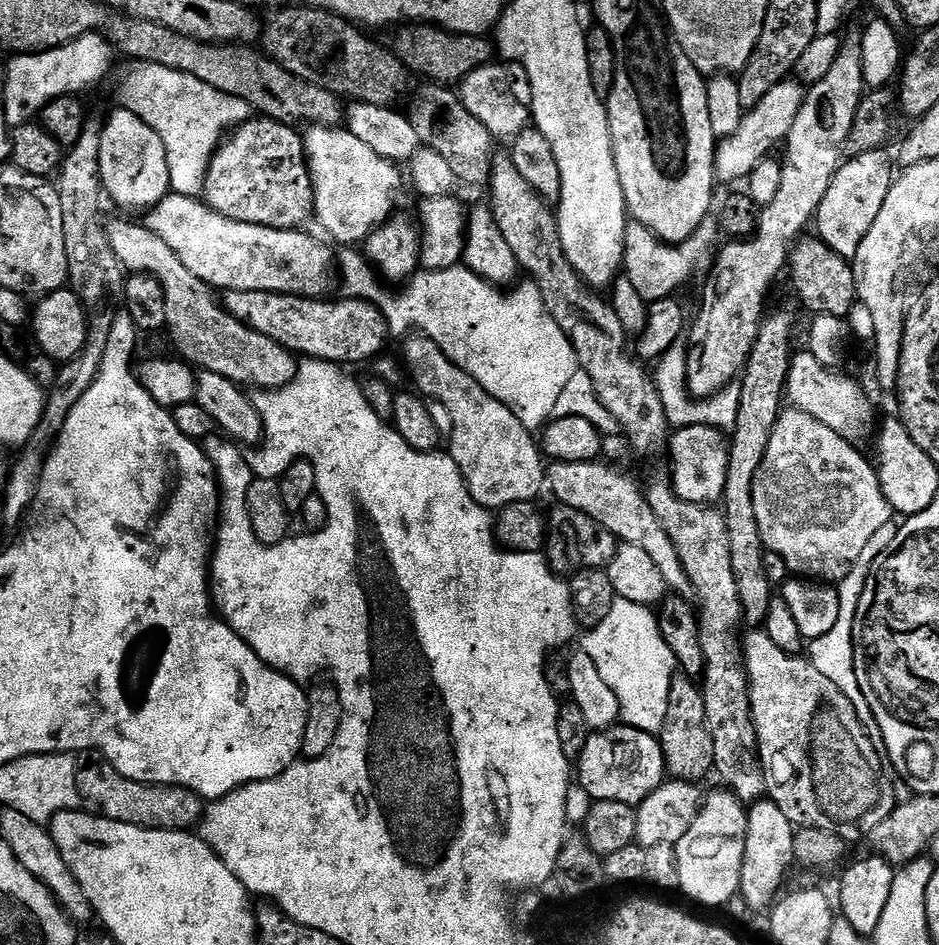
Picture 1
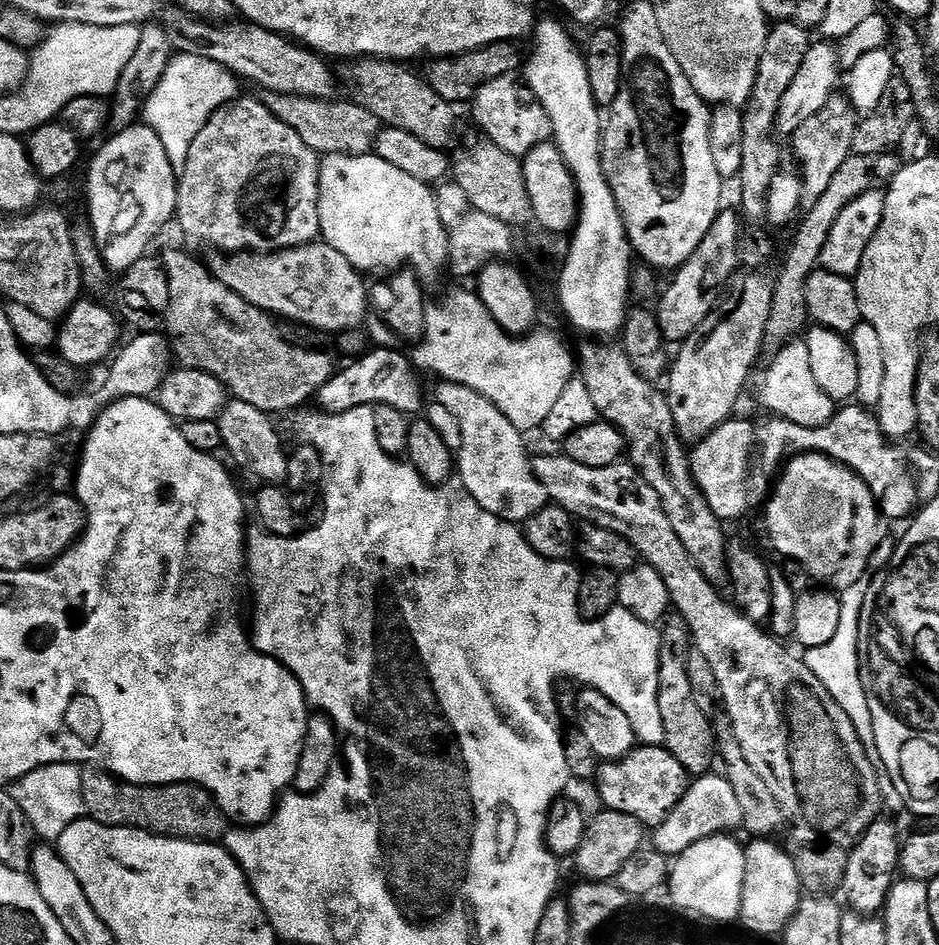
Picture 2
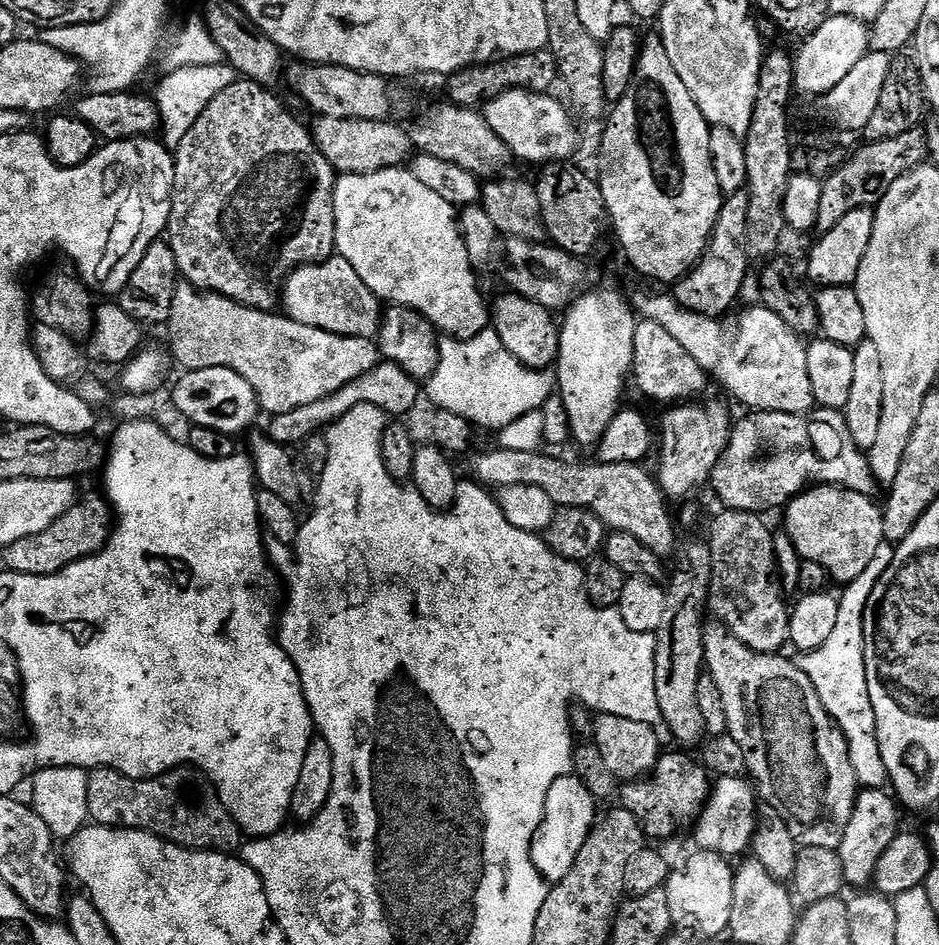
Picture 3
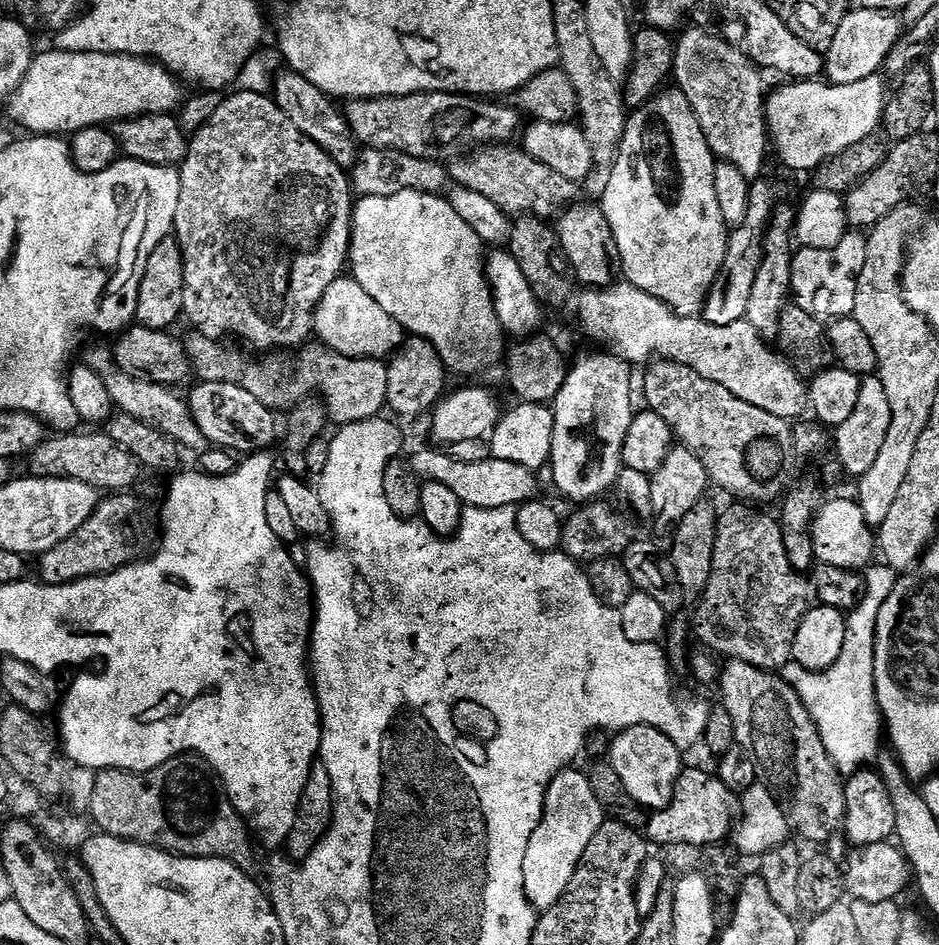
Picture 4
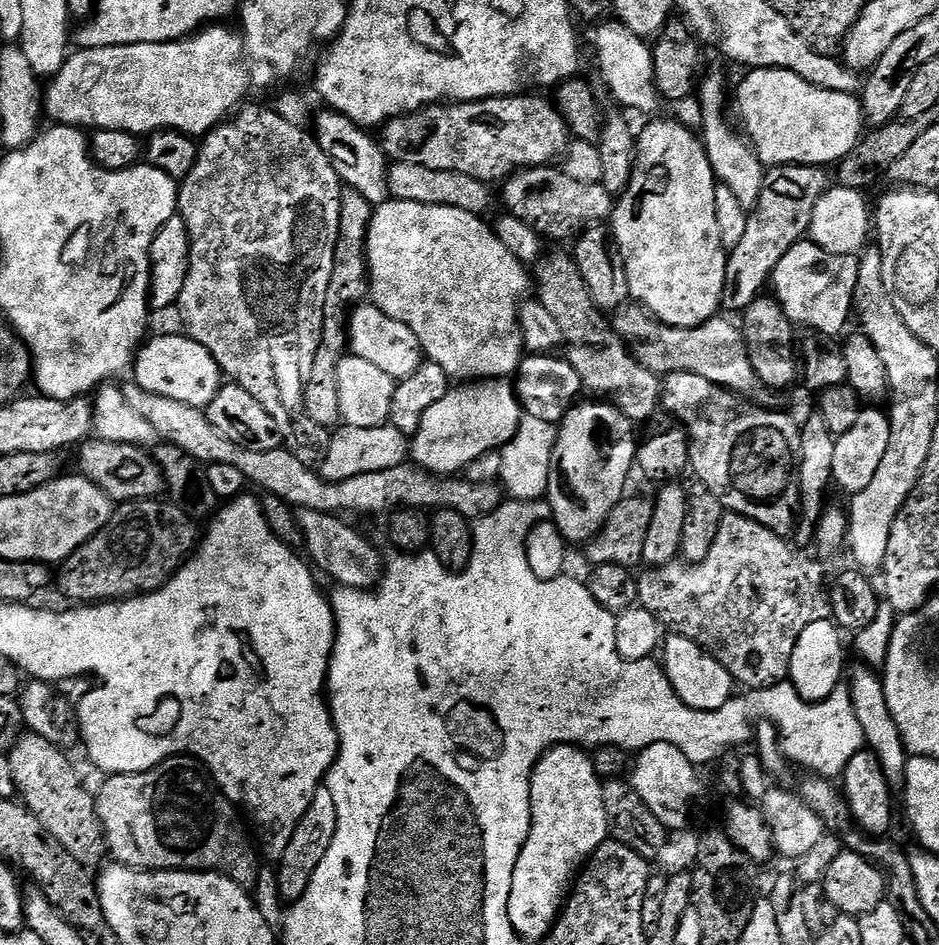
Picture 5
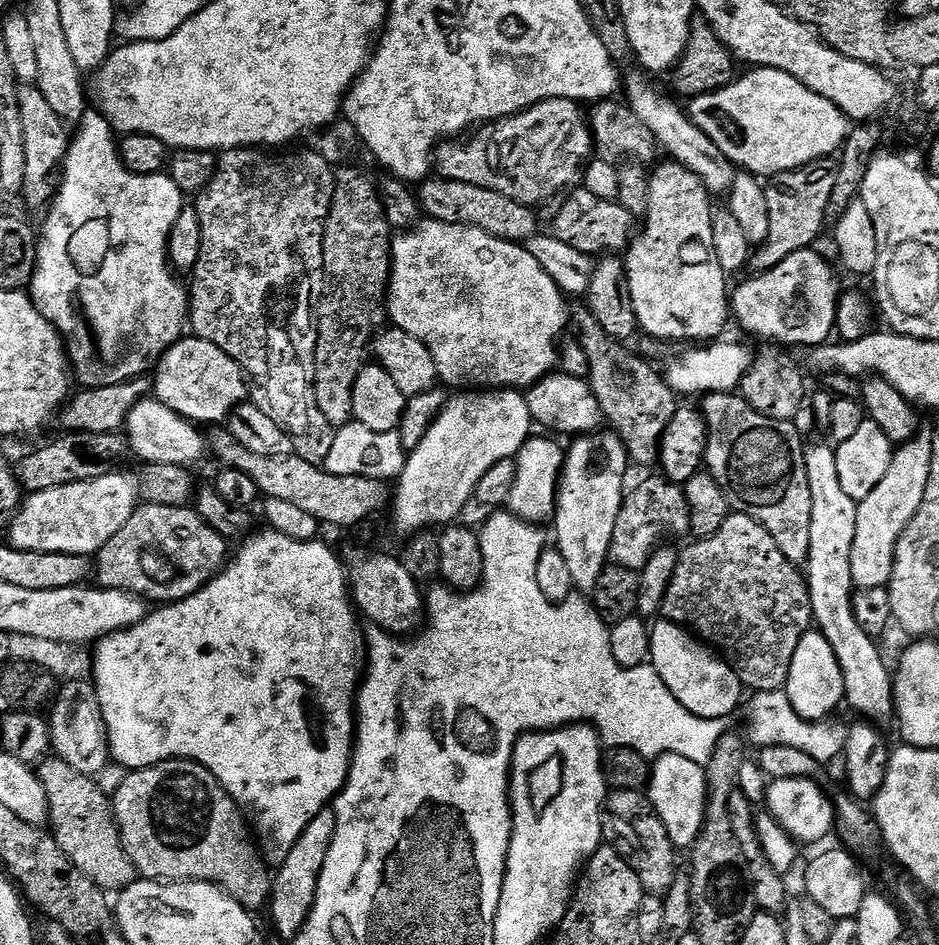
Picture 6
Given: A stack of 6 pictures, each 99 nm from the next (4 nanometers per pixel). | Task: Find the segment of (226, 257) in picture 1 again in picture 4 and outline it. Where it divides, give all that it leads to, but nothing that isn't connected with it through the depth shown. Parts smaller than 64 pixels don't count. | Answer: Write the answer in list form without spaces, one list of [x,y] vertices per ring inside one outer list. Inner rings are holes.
[[[348,274],[341,275],[324,291],[312,316],[312,326],[315,335],[320,335],[319,343],[323,347],[356,359],[384,360],[406,339],[402,325],[390,318],[390,314],[386,314],[386,310],[382,310],[382,306],[378,306],[378,302],[374,302],[374,298],[370,298],[370,294],[366,294],[359,282]]]

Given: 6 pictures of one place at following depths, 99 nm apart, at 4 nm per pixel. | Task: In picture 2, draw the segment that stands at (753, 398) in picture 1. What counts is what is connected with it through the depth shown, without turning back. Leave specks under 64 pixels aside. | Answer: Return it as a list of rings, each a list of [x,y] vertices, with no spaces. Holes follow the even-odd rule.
[[[891,151],[869,156],[855,154],[848,156],[846,162],[842,162],[842,166],[838,169],[838,174],[834,174],[830,187],[822,193],[822,198],[818,198],[818,202],[807,205],[802,219],[795,225],[796,233],[793,234],[792,245],[784,256],[784,265],[781,266],[780,273],[774,276],[770,322],[766,322],[764,335],[765,349],[781,349],[784,345],[792,343],[809,327],[806,282],[810,274],[817,271],[822,246],[826,246],[826,238],[830,236],[830,230],[834,228],[838,214],[842,214],[842,210],[846,210],[846,206],[850,206],[850,202],[854,202],[864,192],[875,192],[892,183],[892,179],[900,173],[902,167],[902,160],[899,160],[896,155],[895,151]]]

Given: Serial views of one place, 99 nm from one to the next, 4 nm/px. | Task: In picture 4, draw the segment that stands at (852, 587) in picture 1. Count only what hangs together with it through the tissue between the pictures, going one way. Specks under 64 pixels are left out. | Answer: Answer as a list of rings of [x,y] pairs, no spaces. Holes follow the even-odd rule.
[[[880,562],[869,567],[866,575],[866,587],[855,608],[847,613],[846,638],[842,642],[842,654],[838,654],[834,666],[824,672],[808,672],[805,668],[796,666],[791,669],[793,672],[790,675],[795,695],[816,723],[818,734],[826,746],[826,754],[835,762],[836,769],[844,778],[871,765],[882,748],[882,717],[880,703],[876,701],[874,682],[876,623],[878,610],[882,610],[882,602],[886,602],[890,590],[897,582],[898,574],[887,564]]]

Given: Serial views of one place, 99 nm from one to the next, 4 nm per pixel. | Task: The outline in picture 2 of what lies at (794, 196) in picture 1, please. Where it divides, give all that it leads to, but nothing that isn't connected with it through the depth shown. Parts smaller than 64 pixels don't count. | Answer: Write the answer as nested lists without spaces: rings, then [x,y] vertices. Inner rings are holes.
[[[834,94],[828,99],[826,106],[822,106],[822,110],[814,114],[814,118],[802,122],[802,126],[798,126],[798,130],[790,137],[792,152],[800,163],[798,175],[804,182],[805,205],[818,202],[818,198],[822,198],[822,193],[830,187],[830,182],[834,174],[838,174],[842,162],[846,162],[846,158],[853,155],[852,143],[857,123],[858,113],[852,107],[851,100],[847,95]],[[748,270],[743,274],[733,276],[732,283],[726,289],[726,295],[717,304],[716,309],[709,314],[706,322],[690,334],[690,338],[679,345],[680,352],[674,356],[670,371],[667,373],[668,388],[666,395],[670,402],[670,410],[674,414],[676,429],[680,439],[689,445],[695,446],[702,438],[706,438],[718,426],[722,426],[726,421],[733,419],[736,403],[740,400],[740,395],[744,392],[744,387],[748,384],[748,375],[752,372],[752,367],[756,364],[760,352],[765,349],[764,335],[766,334],[766,322],[770,322],[770,302],[772,301],[773,281],[768,280],[756,270]]]

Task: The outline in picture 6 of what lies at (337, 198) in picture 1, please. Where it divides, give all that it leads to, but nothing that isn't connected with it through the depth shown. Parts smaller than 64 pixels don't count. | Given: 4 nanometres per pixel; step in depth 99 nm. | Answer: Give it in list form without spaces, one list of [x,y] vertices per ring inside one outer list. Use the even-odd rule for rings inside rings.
[[[424,218],[415,226],[401,231],[392,242],[392,277],[388,283],[388,320],[406,334],[418,338],[430,350],[436,363],[436,375],[445,385],[453,384],[456,390],[527,390],[537,384],[543,376],[549,375],[558,364],[558,347],[556,339],[570,324],[570,308],[564,305],[566,296],[555,280],[546,274],[523,243],[514,240],[503,240],[486,234],[478,226],[438,222]]]

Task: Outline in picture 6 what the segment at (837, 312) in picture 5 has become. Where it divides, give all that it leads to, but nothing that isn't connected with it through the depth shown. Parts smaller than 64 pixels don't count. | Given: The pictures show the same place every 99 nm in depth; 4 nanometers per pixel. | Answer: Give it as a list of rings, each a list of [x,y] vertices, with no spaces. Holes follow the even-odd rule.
[[[815,247],[798,250],[790,258],[782,258],[769,272],[753,275],[753,280],[744,280],[737,286],[732,296],[732,312],[750,335],[780,346],[805,344],[808,350],[829,343],[828,335],[833,335],[836,326],[836,303],[842,285],[831,262],[816,251]]]

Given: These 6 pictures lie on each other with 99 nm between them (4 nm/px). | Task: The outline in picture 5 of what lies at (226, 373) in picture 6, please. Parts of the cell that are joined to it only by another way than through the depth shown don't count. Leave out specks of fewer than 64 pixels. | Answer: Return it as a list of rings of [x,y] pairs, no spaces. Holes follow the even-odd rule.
[[[187,334],[179,335],[153,335],[140,345],[134,357],[135,383],[148,392],[174,398],[176,402],[186,402],[195,408],[207,409],[208,403],[216,397],[222,386],[220,364],[210,354],[210,350],[206,350],[206,346]]]

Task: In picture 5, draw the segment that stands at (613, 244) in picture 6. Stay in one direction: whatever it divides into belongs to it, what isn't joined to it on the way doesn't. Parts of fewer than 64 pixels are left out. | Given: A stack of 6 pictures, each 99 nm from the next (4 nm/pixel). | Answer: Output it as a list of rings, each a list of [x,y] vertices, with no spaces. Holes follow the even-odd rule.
[[[560,166],[522,168],[503,181],[502,188],[506,212],[552,240],[571,241],[584,229],[603,225],[614,207],[614,197],[604,184],[577,182]]]

